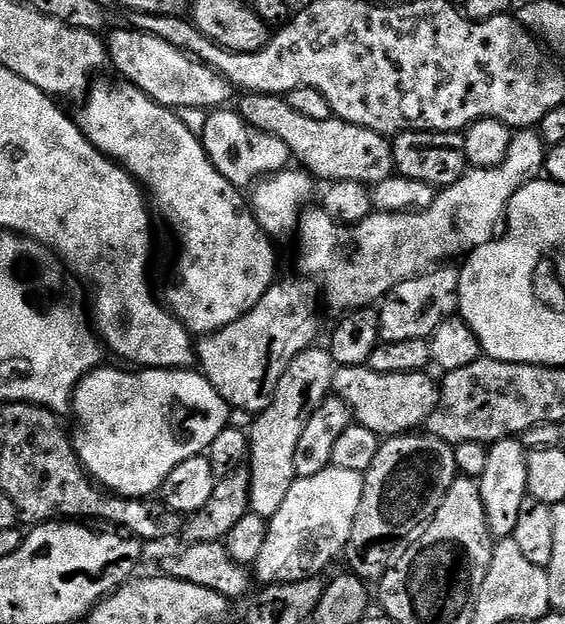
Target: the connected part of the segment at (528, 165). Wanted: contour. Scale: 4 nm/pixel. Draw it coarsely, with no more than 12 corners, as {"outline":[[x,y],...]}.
{"outline":[[536,129],[425,210],[306,209],[298,271],[336,312],[490,242],[542,177]]}

